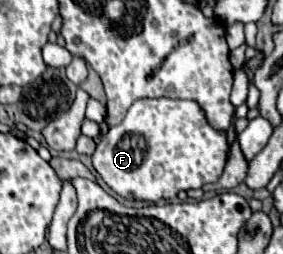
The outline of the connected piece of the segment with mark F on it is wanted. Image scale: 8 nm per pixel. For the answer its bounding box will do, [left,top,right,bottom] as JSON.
[92,99,230,201]

